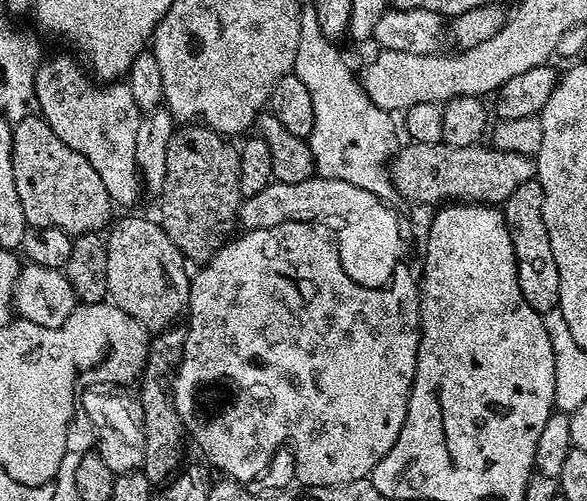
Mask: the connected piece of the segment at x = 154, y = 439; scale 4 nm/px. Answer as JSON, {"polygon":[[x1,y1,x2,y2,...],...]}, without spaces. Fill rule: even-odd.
{"polygon":[[174,325,165,331,158,331,150,338,145,367,139,376,139,384,141,383,139,398,143,409,141,428,145,438,143,470,149,482,154,485,164,484,178,474,177,466,181,463,181,450,185,447,187,428,185,422,179,417,179,409,175,409,173,396,173,376,177,374,177,368,181,366,184,357,185,327]]}

